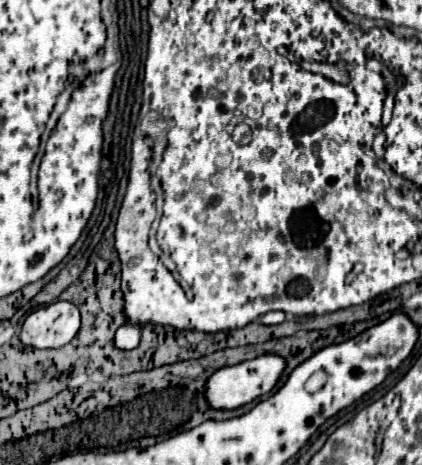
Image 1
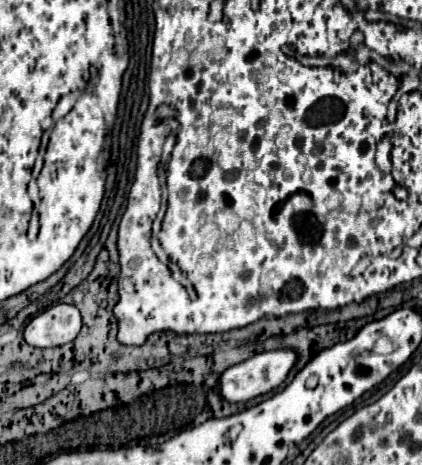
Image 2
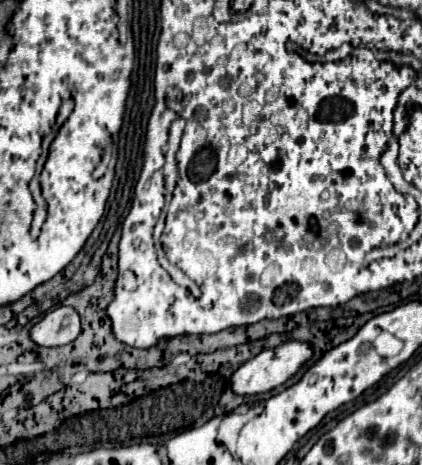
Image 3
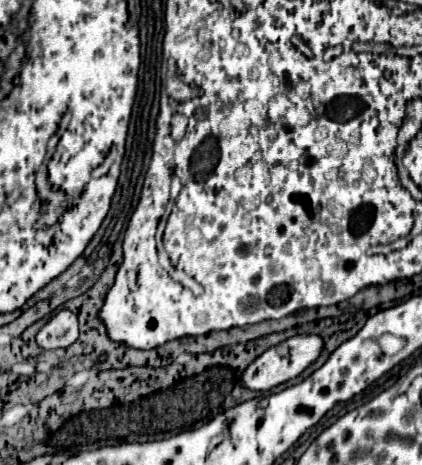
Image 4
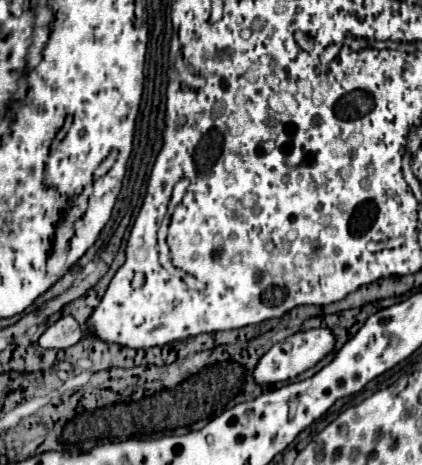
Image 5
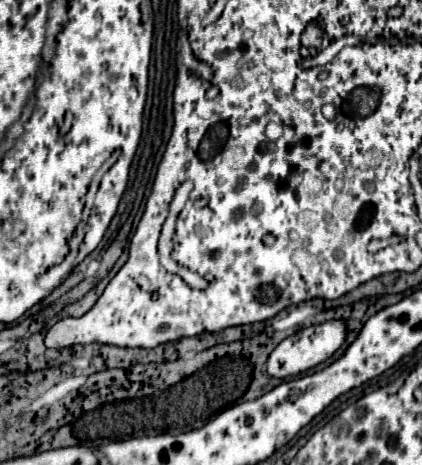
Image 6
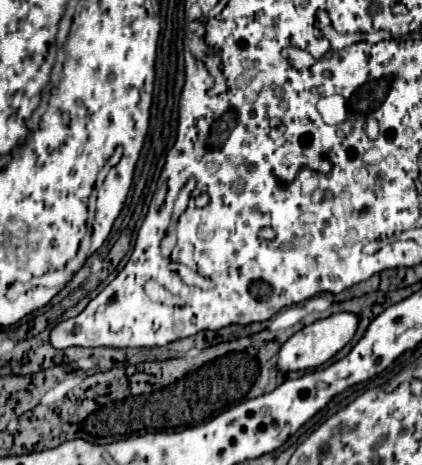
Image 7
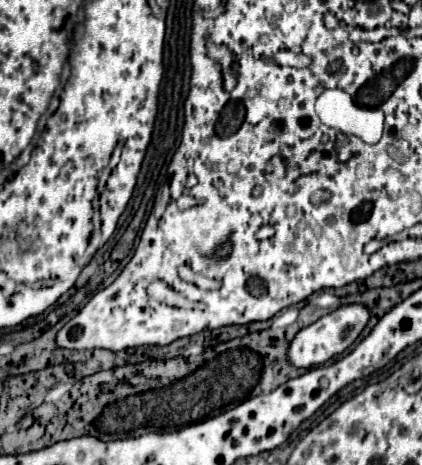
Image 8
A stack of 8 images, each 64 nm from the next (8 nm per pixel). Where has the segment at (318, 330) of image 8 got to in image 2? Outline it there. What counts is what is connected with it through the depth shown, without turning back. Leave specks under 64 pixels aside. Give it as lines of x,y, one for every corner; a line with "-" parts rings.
272,350
272,352
260,352
236,366
230,366
226,368
222,374
220,374
220,396
228,402
246,402
246,400
252,400
256,396
262,396
262,394
268,394
270,390
278,388
288,372
292,370
296,362
296,354
294,350

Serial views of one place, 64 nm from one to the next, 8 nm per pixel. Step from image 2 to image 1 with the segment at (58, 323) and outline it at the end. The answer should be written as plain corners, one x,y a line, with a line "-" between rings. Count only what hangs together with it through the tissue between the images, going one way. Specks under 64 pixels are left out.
58,300
26,316
20,340
32,348
60,348
76,336
80,326
81,315
77,306

